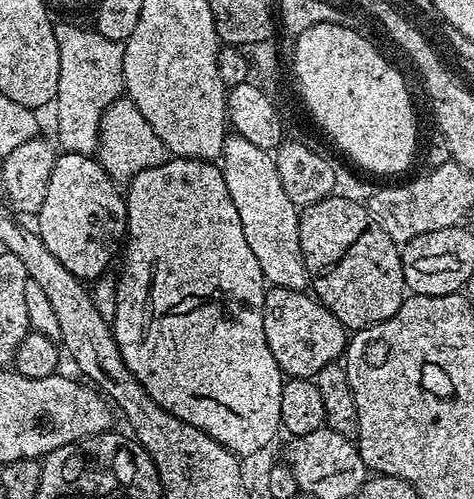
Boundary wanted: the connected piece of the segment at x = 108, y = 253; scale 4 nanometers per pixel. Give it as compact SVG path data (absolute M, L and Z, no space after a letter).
M61 152L51 170L51 182L47 182L47 198L43 198L43 206L35 217L35 231L43 246L47 246L47 250L51 250L51 254L55 254L55 258L59 258L59 262L63 262L63 266L75 274L75 278L86 282L99 279L108 270L113 255L116 252L118 255L119 245L126 239L125 196L122 189L120 192L116 187L120 188L93 156Z

